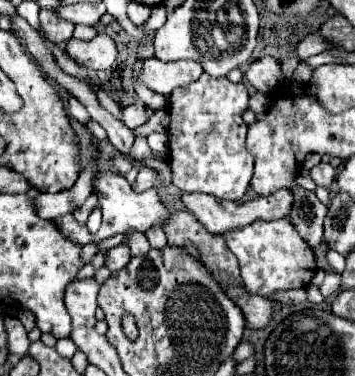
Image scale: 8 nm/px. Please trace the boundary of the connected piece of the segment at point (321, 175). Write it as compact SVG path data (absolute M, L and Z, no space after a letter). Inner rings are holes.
M317 164L313 170L311 170L311 178L317 186L323 186L323 188L329 188L333 184L333 180L337 178L337 170L331 166L331 164Z

